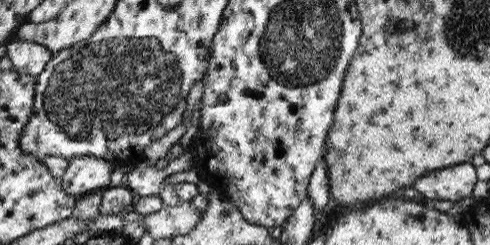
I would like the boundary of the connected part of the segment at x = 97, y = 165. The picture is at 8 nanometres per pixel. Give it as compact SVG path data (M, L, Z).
M84 155L72 158L60 178L63 190L75 196L108 187L112 169L112 162L100 157Z

